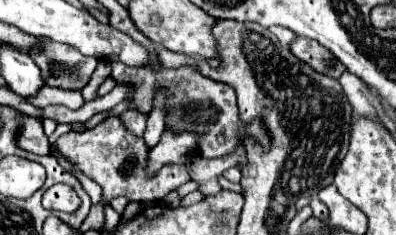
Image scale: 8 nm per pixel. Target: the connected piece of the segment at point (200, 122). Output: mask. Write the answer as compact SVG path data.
M112 60L112 78L116 82L126 82L126 84L136 86L132 100L136 102L136 110L140 110L140 112L150 112L154 88L164 86L166 96L168 96L166 124L174 132L180 132L180 130L198 132L200 134L200 154L204 158L222 158L222 156L236 152L236 148L240 146L244 136L256 138L256 142L264 144L266 148L270 146L270 134L266 131L260 118L254 118L252 122L244 122L240 118L240 112L236 106L236 92L232 90L232 86L202 76L200 70L194 66L180 66L176 70L162 68L160 72L152 72L148 68L134 68L134 66L126 66L122 62Z

